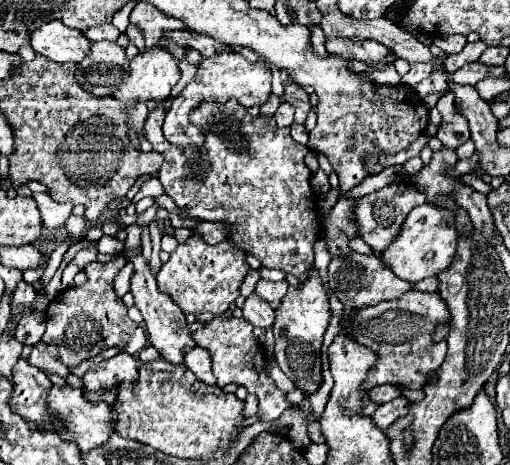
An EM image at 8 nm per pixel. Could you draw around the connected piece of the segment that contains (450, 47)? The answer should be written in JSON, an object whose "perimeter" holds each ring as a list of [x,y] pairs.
{"perimeter":[[[455,34],[455,36],[439,36],[439,38],[435,38],[433,44],[439,46],[445,54],[457,54],[467,44],[467,38],[461,36],[461,34]]]}

